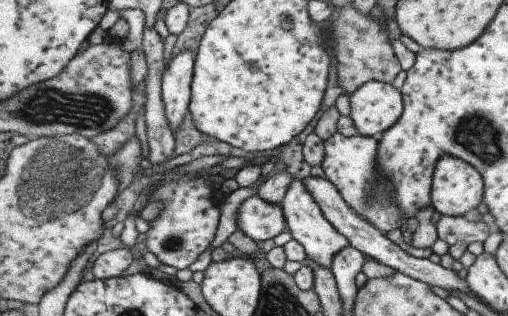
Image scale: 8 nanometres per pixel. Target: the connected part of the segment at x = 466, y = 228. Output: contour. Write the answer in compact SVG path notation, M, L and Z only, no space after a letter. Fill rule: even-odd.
M438 216L435 231L437 238L448 246L456 242L484 242L490 234L488 227L481 220L470 222L463 216Z

